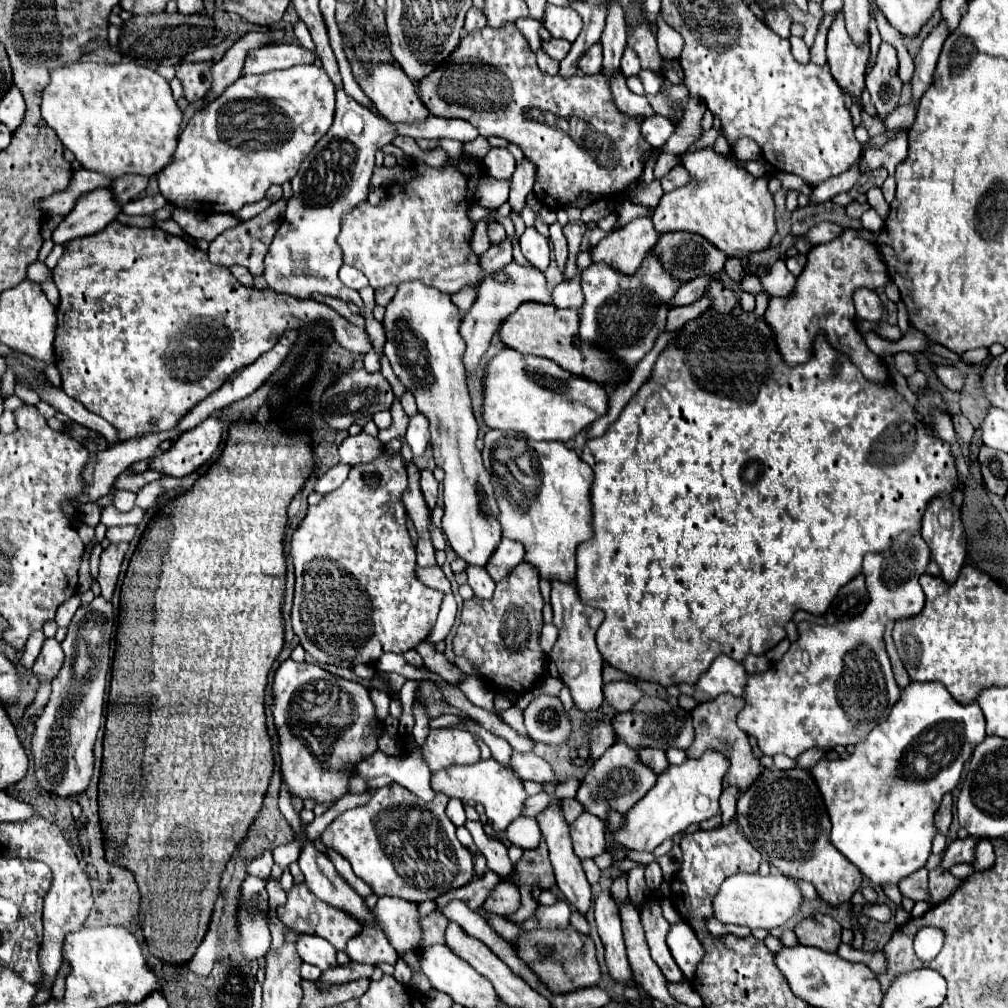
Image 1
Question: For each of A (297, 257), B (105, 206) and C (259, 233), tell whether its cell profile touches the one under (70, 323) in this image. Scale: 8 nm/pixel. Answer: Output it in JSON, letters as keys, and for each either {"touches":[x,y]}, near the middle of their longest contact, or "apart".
{"A":{"touches":[288,294]},"B":{"touches":[91,234]},"C":{"touches":[214,262]}}

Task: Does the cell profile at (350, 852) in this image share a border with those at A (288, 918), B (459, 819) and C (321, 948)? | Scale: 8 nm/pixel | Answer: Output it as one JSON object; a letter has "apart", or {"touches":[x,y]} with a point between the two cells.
{"A":"apart","B":{"touches":[447,816]},"C":"apart"}

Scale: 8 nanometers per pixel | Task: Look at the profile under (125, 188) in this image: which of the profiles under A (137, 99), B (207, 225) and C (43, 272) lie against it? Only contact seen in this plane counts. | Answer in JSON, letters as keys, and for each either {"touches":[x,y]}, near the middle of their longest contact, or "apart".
{"A":{"touches":[132,173]},"B":"apart","C":"apart"}

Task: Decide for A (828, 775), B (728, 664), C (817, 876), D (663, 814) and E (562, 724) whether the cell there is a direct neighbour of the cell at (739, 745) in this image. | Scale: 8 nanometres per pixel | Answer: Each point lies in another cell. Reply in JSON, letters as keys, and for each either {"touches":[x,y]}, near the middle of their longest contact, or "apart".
{"A":"apart","B":{"touches":[720,694]},"C":{"touches":[752,780]},"D":{"touches":[718,751]},"E":"apart"}

